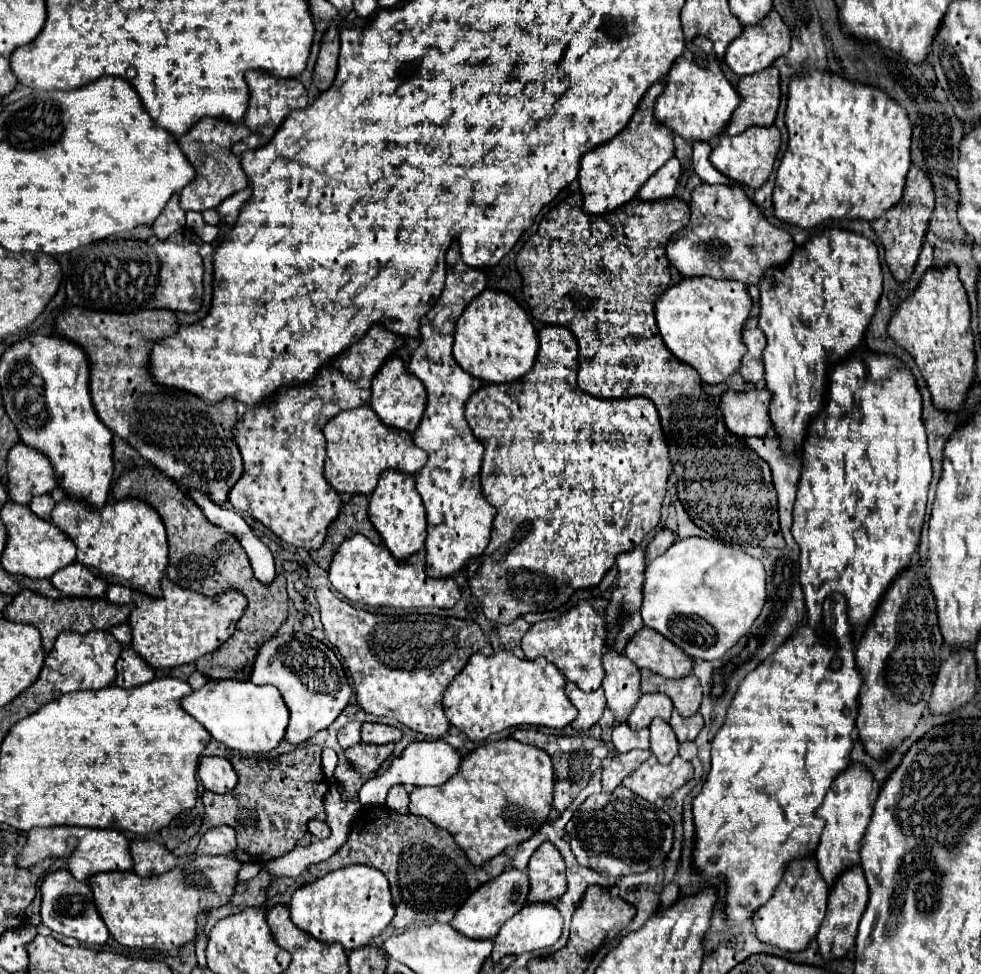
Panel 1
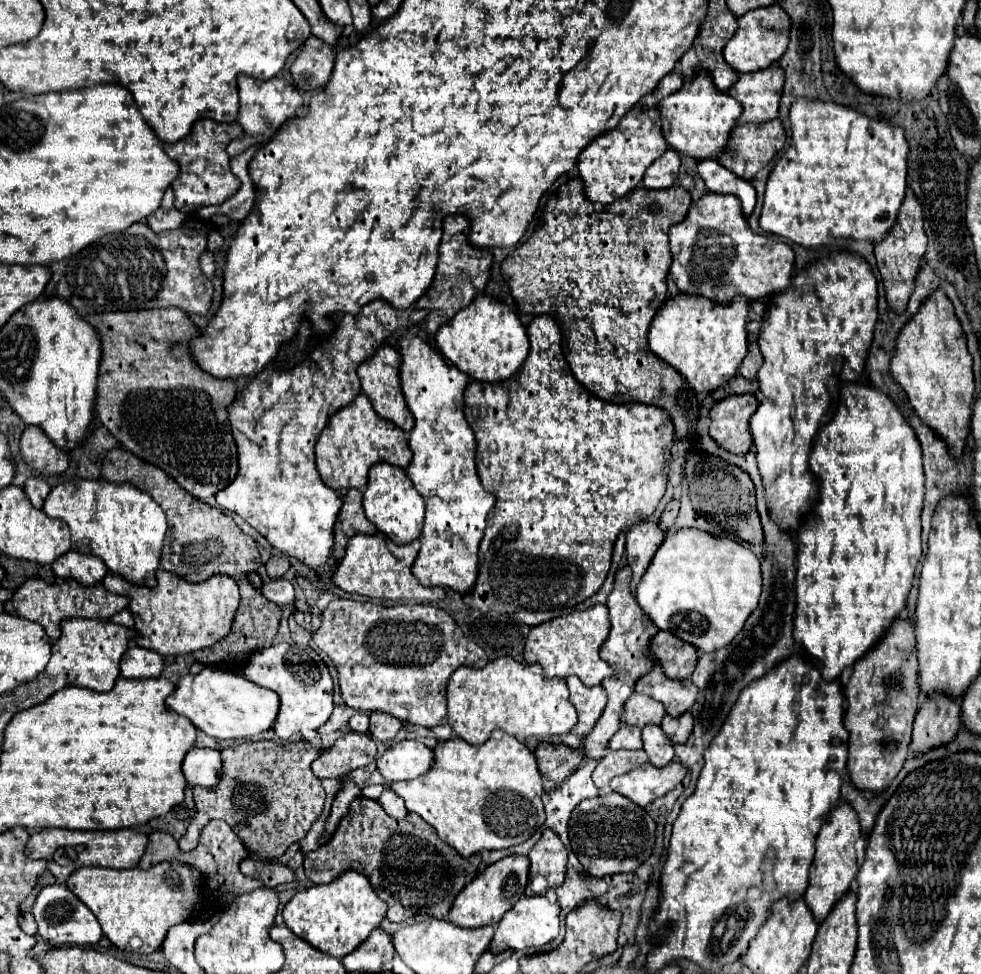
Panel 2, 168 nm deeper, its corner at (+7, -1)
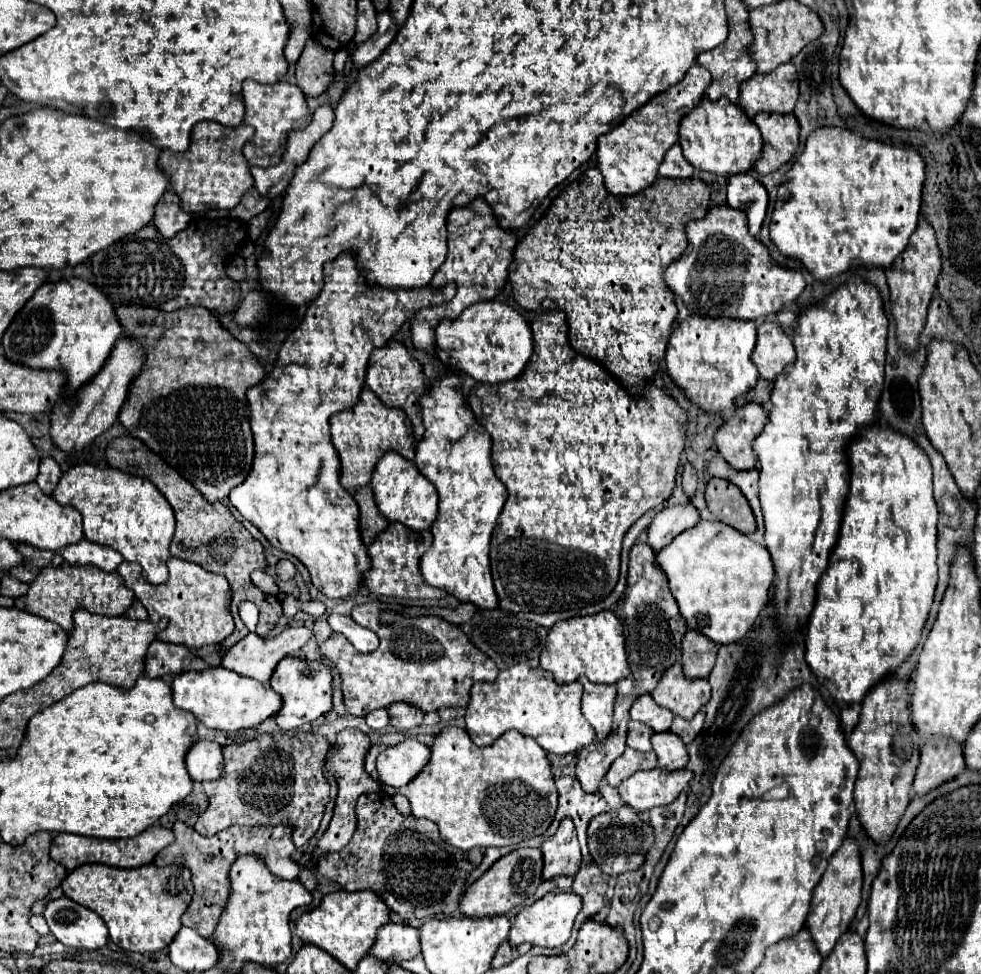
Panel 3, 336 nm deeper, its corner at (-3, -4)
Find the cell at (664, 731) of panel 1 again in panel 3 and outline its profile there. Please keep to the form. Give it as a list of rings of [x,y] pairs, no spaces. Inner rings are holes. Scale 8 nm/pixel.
[[[672,731],[654,733],[652,735],[652,747],[654,747],[656,755],[658,755],[658,765],[662,769],[676,771],[676,769],[684,769],[686,767],[686,763],[688,763],[686,745]]]

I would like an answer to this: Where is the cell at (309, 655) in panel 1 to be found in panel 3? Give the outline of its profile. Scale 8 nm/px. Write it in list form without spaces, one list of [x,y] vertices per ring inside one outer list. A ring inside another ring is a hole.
[[[294,655],[284,657],[274,669],[270,685],[284,699],[284,707],[276,715],[276,723],[282,731],[300,729],[302,725],[314,723],[318,717],[332,711],[332,669],[320,659],[306,659]]]

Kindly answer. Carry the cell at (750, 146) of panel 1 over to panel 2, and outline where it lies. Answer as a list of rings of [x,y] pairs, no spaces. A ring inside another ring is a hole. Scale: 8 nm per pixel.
[[[776,118],[768,124],[742,124],[736,126],[730,140],[730,152],[722,154],[718,162],[744,180],[764,168],[786,144],[786,130]]]

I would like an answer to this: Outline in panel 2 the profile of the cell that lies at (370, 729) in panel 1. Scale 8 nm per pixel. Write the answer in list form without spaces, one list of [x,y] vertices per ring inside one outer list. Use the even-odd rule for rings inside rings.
[[[372,712],[370,714],[370,734],[378,738],[380,742],[392,740],[402,728],[402,722],[396,720],[394,716],[388,716],[386,712]]]

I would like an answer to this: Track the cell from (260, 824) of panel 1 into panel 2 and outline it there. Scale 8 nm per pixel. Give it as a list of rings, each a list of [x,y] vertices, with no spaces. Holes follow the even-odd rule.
[[[258,740],[222,748],[224,760],[220,784],[216,788],[196,786],[192,789],[198,812],[192,818],[186,834],[180,838],[180,848],[192,850],[202,828],[210,820],[218,818],[226,820],[232,830],[238,832],[254,856],[282,856],[290,844],[306,836],[322,812],[326,792],[310,768],[318,756],[320,750],[312,748],[308,742],[288,742],[282,746],[272,740]]]

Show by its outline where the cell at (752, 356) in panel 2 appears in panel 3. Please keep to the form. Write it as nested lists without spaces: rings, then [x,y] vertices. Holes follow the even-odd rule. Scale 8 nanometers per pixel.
[[[764,321],[758,325],[758,343],[752,353],[752,361],[762,379],[776,379],[784,367],[794,361],[794,355],[790,337],[776,323]]]

